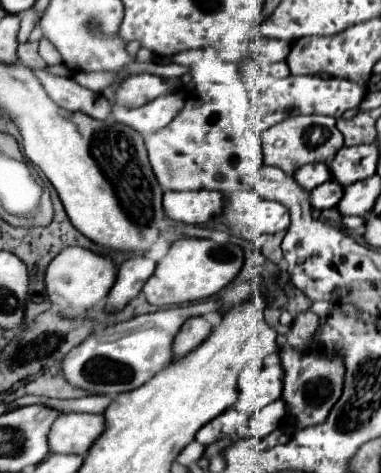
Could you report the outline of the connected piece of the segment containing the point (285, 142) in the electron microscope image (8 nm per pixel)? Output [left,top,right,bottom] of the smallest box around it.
[262,116,342,174]

